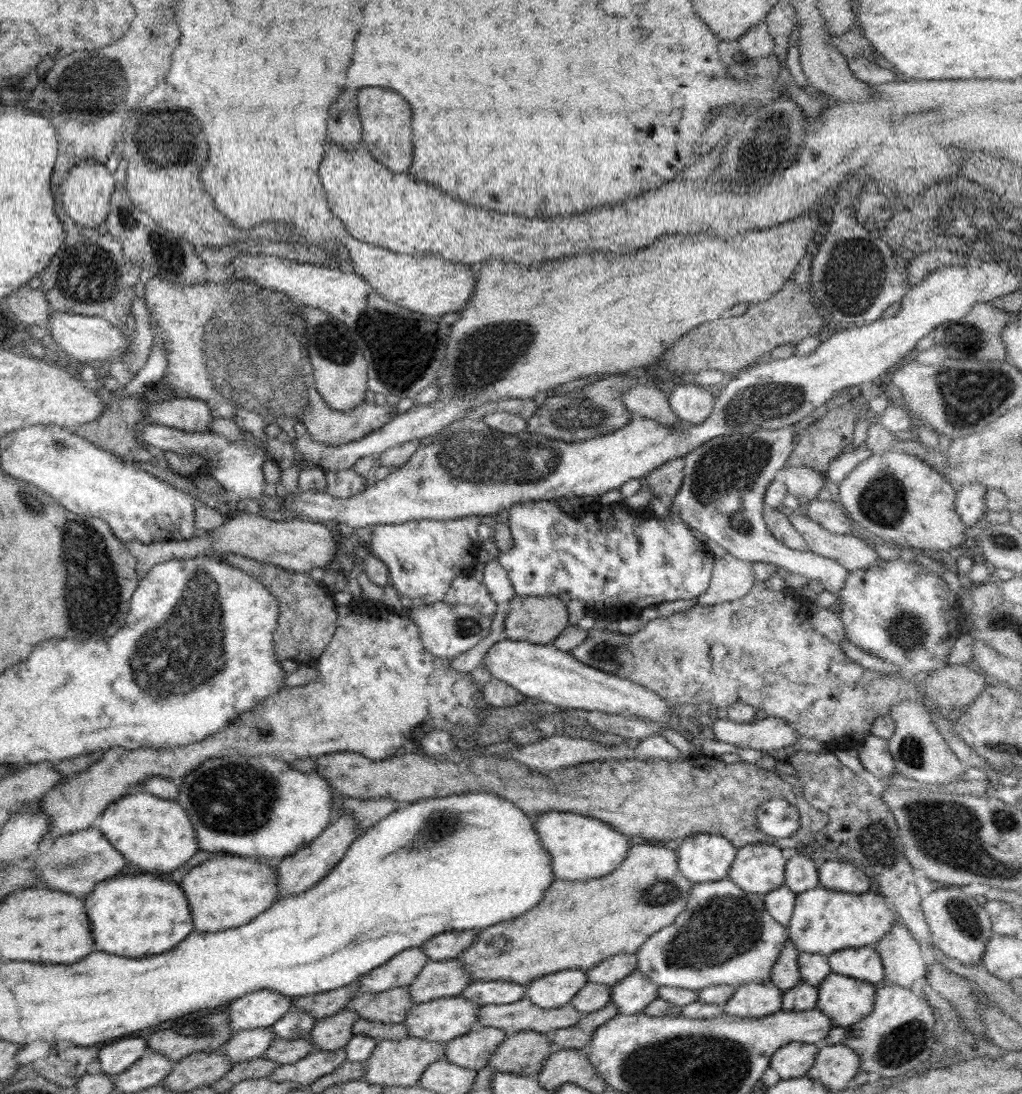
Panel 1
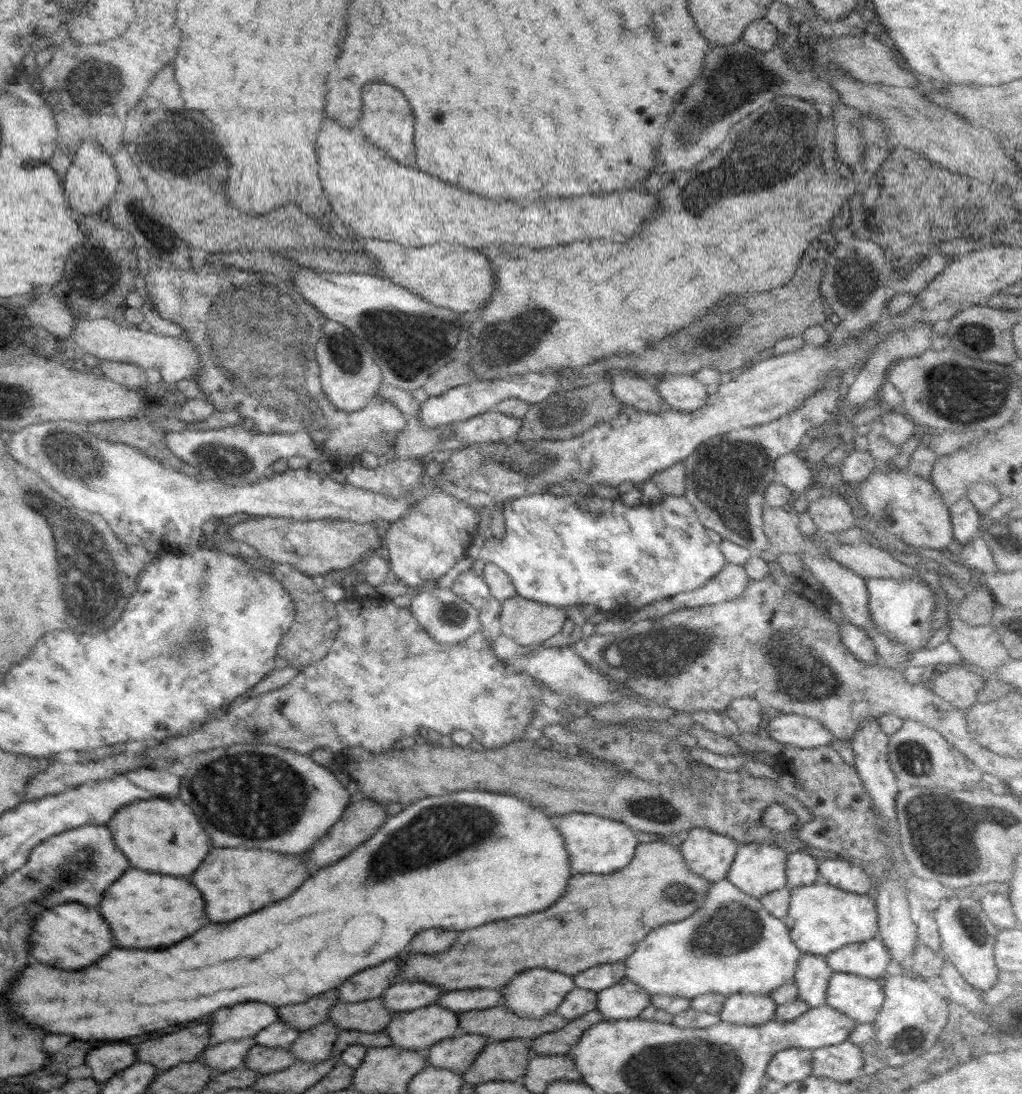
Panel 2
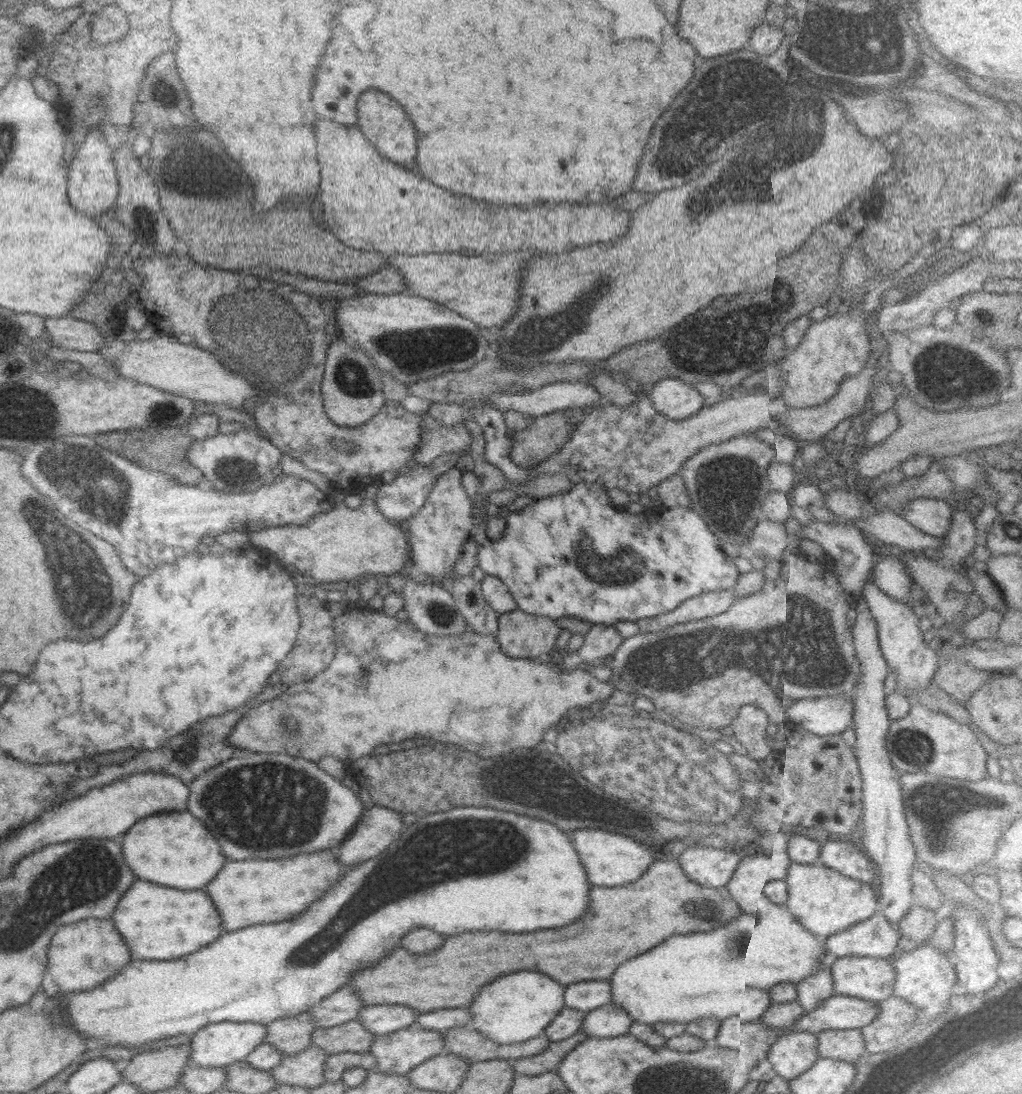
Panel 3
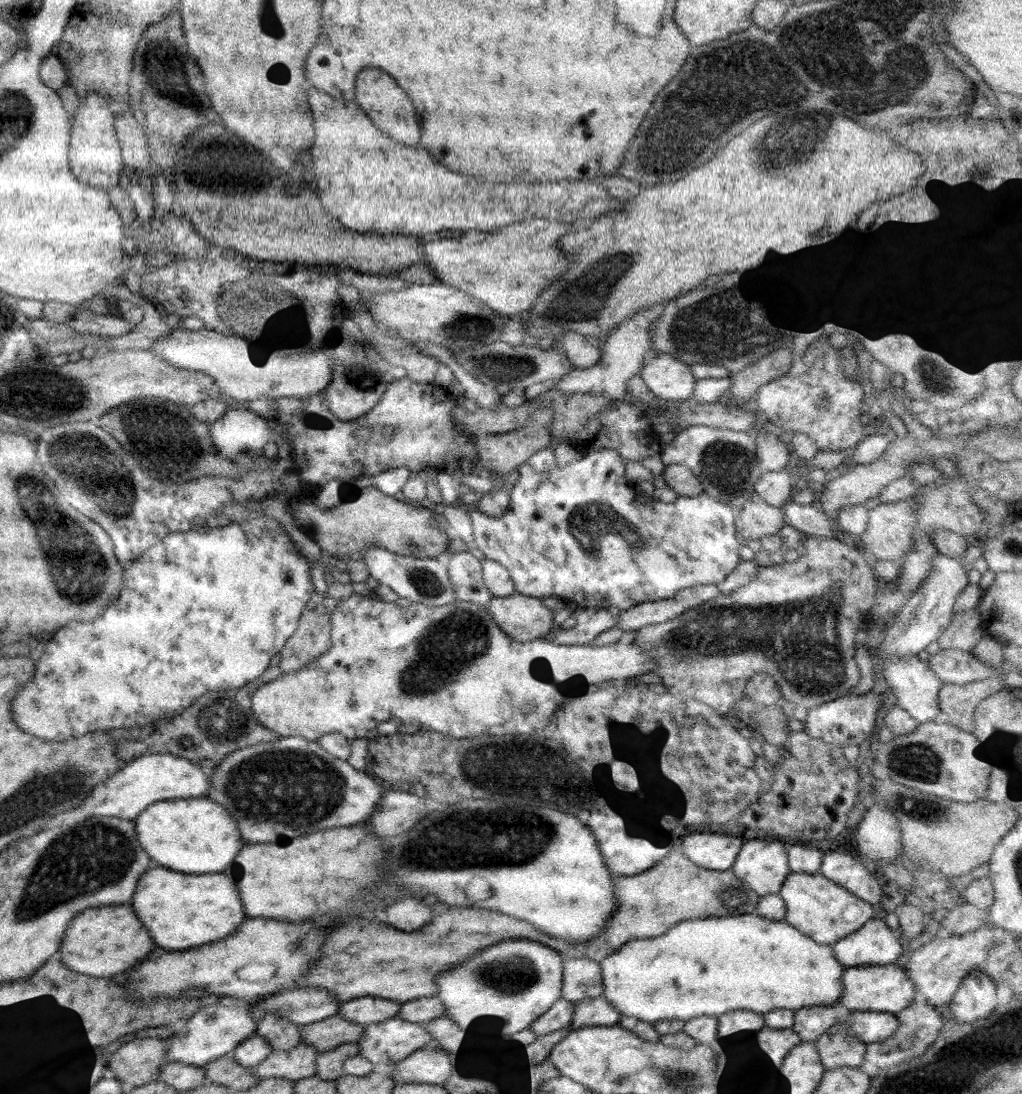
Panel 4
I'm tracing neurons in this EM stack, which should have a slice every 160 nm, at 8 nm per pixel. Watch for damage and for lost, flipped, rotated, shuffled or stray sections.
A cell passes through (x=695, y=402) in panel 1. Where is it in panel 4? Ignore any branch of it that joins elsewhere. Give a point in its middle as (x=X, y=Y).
(x=668, y=377)

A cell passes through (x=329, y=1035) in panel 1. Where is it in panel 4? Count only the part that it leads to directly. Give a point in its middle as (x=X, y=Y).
(x=301, y=1062)

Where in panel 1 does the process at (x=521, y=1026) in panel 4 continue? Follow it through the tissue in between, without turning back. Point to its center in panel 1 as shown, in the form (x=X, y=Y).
(x=555, y=990)

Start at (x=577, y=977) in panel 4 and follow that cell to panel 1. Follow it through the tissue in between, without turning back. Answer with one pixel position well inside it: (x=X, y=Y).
(x=614, y=969)

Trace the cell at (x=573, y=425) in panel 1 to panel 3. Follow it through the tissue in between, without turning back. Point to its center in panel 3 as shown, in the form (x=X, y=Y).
(x=548, y=433)

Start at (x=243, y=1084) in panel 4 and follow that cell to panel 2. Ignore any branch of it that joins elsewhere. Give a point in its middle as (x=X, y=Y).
(x=260, y=1059)

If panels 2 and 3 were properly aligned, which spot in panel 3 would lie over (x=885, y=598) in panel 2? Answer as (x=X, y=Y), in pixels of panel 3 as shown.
(x=886, y=584)

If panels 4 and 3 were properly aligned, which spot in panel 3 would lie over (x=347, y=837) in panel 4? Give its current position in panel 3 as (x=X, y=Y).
(x=346, y=851)

